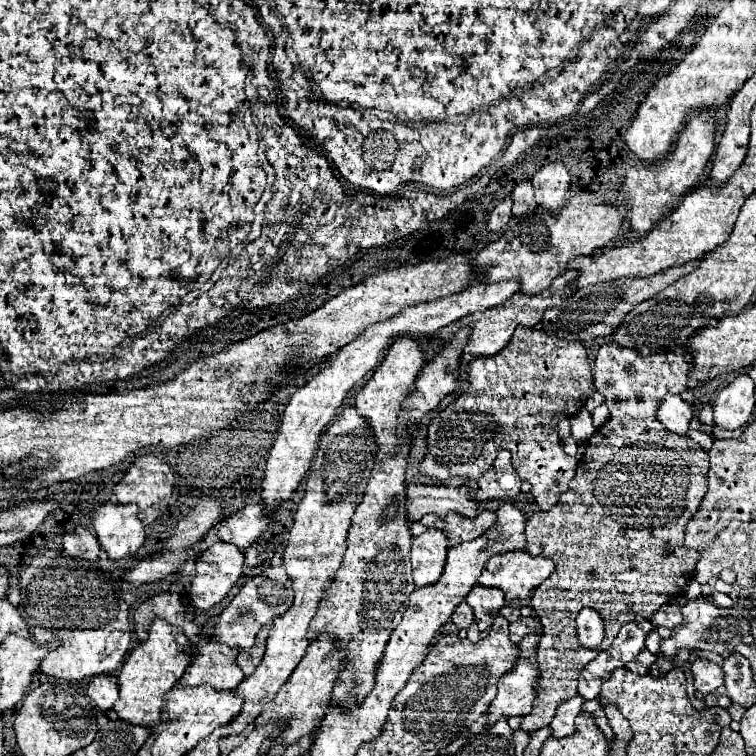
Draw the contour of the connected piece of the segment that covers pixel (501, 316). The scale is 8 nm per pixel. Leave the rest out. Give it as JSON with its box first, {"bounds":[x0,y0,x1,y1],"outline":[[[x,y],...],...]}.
{"bounds":[461,270,577,358],"outline":[[[567,270],[565,274],[557,276],[549,290],[543,290],[541,294],[535,294],[535,296],[525,296],[521,292],[513,294],[513,298],[507,298],[503,304],[499,306],[493,306],[485,312],[477,312],[473,316],[469,316],[465,322],[461,322],[463,326],[469,326],[471,328],[471,334],[469,334],[469,340],[467,340],[467,346],[463,348],[463,354],[469,354],[473,358],[479,358],[479,356],[493,356],[497,354],[507,342],[509,338],[513,336],[513,330],[517,326],[535,326],[537,322],[541,322],[541,316],[547,308],[551,306],[559,306],[567,296],[573,294],[573,288],[569,286],[573,280],[577,278],[577,272],[575,270]]]}

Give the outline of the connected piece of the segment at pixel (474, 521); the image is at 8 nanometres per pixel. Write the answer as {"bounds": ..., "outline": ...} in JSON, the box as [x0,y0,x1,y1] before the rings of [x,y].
{"bounds":[421,510,497,546],"outline":[[[483,510],[481,514],[477,514],[477,518],[465,518],[461,514],[447,514],[445,518],[425,516],[425,518],[421,518],[421,524],[425,524],[427,528],[443,530],[445,536],[449,538],[449,546],[455,546],[461,542],[475,540],[487,528],[491,528],[495,524],[495,520],[497,520],[495,512]]]}

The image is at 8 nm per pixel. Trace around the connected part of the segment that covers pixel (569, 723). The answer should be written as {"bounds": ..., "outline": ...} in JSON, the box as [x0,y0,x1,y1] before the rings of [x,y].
{"bounds":[549,694,585,738],"outline":[[[577,694],[569,702],[563,702],[557,708],[557,714],[555,714],[553,722],[549,724],[553,738],[563,738],[563,736],[569,736],[569,734],[575,732],[575,716],[581,712],[583,702],[585,700]]]}

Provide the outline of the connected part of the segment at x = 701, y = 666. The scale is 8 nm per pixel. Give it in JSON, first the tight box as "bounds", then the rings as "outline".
{"bounds":[691,658,723,694],"outline":[[[697,658],[691,666],[693,678],[695,678],[695,690],[699,690],[701,694],[711,694],[715,692],[719,686],[723,686],[723,670],[721,666],[705,660],[705,658]]]}

